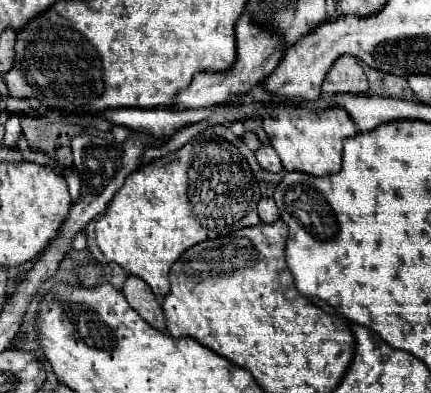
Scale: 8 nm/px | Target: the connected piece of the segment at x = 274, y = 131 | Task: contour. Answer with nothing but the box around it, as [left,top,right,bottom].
[263,107,359,177]

